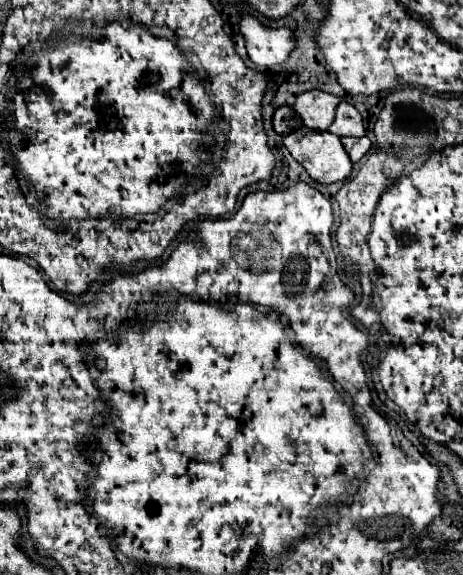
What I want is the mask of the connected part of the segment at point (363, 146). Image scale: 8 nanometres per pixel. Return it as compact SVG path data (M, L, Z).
M362 136L360 140L352 140L352 138L342 138L342 144L350 156L352 162L358 162L368 150L370 150L370 138Z

